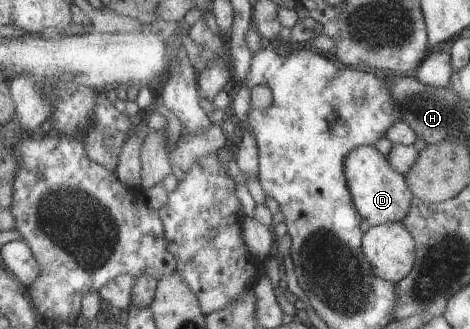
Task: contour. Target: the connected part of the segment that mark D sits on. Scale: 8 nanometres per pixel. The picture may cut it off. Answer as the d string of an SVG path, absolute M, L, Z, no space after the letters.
M358 146L349 151L343 161L343 172L345 175L346 187L348 188L352 203L360 215L370 226L383 224L386 222L402 222L407 214L413 195L406 187L403 174L395 172L386 158L378 152L374 146Z

